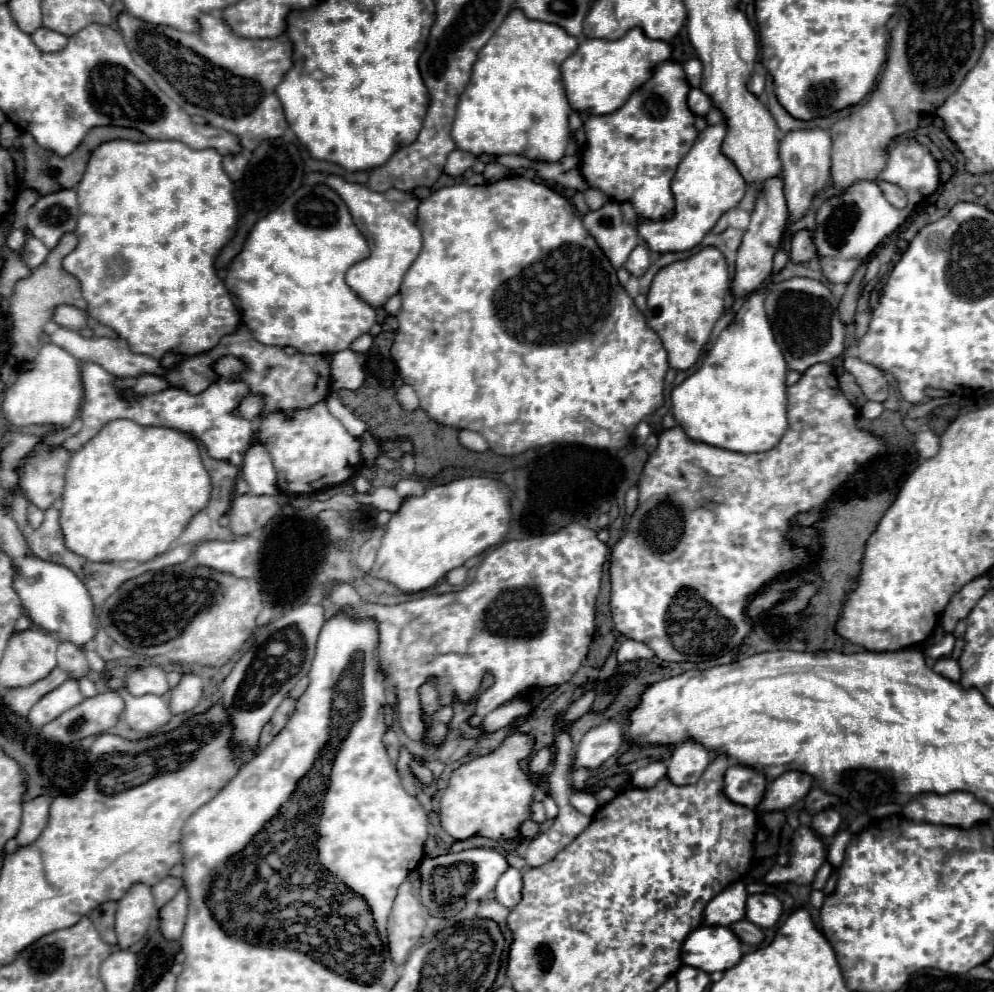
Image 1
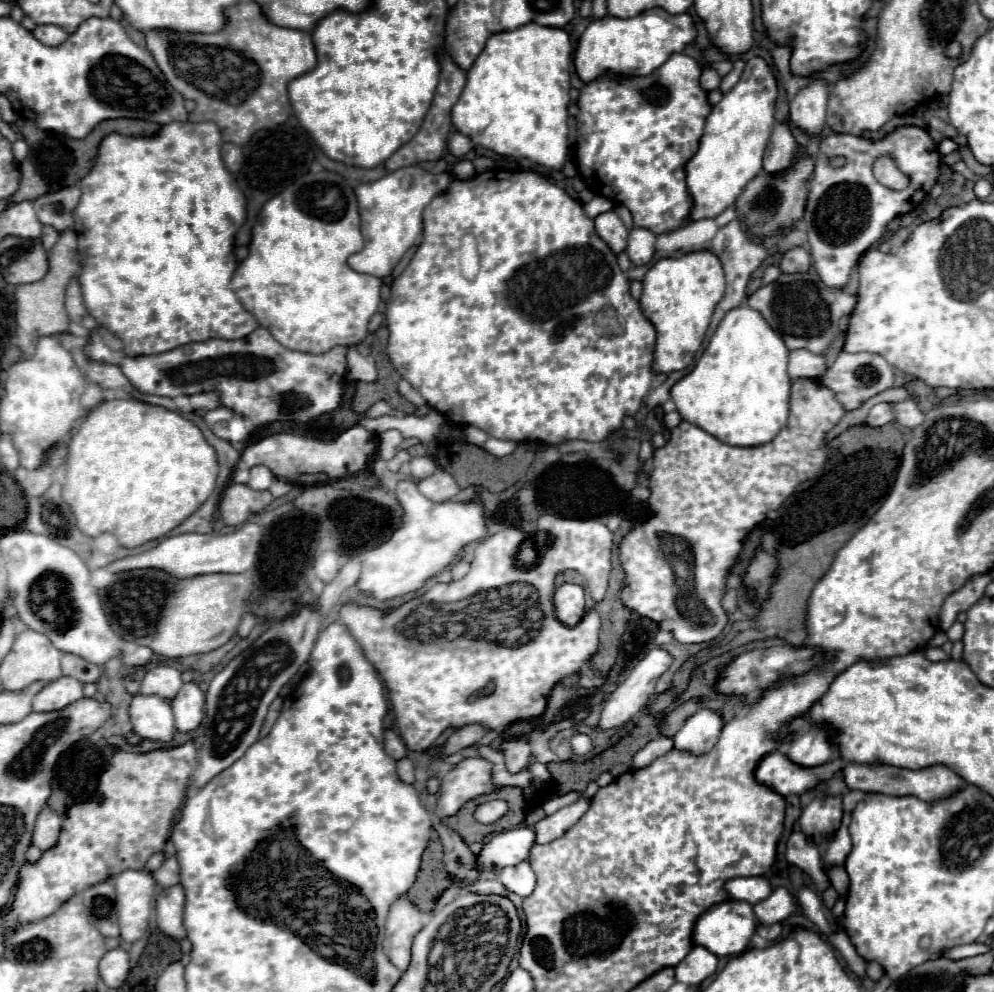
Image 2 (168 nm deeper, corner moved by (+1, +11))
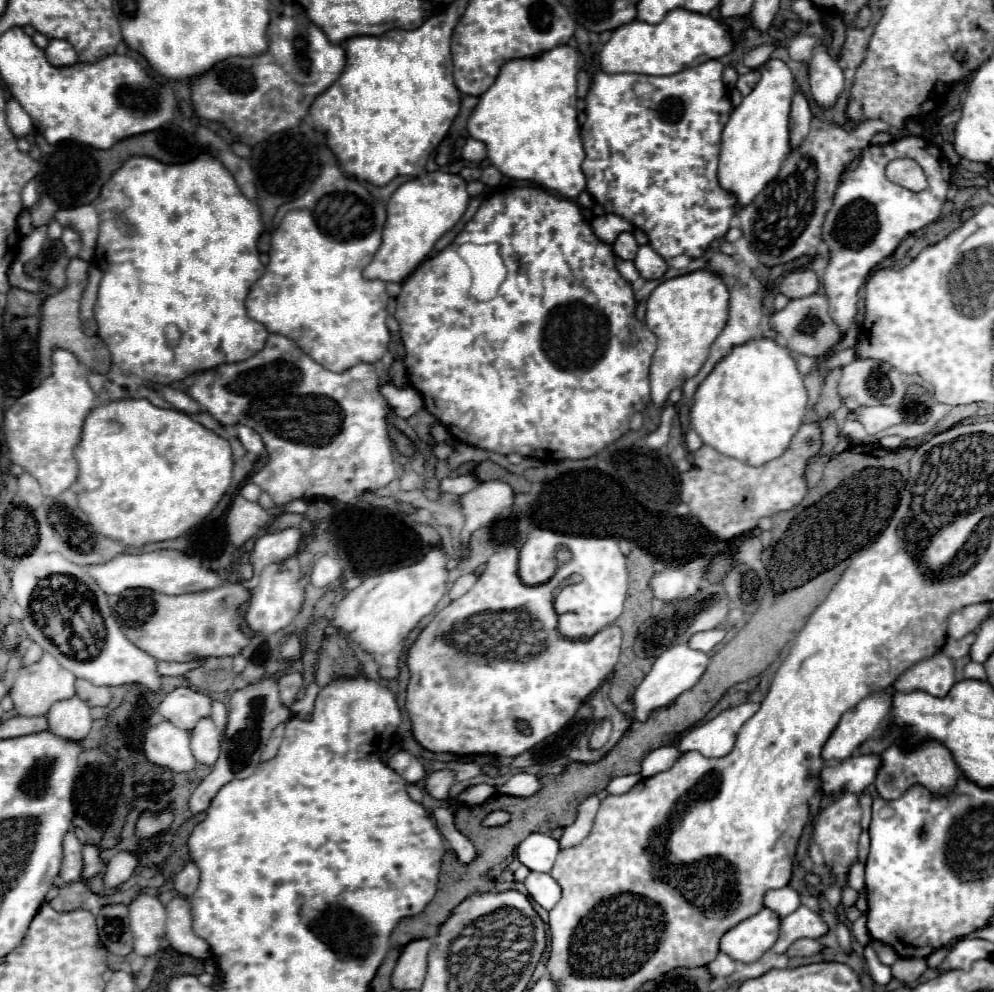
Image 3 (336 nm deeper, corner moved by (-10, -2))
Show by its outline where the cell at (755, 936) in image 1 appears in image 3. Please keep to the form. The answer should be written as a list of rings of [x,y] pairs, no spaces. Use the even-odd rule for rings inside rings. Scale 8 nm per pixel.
[[[801,938],[801,940],[793,942],[785,954],[787,954],[787,956],[811,956],[811,954],[815,954],[815,952],[819,952],[819,950],[821,950],[821,944],[819,944],[817,940]]]

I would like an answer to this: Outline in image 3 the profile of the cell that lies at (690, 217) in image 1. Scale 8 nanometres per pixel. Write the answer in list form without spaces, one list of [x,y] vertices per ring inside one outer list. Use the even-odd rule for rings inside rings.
[[[767,60],[761,80],[749,96],[733,110],[721,142],[719,186],[737,198],[737,206],[749,206],[755,196],[779,174],[781,162],[789,156],[789,110],[795,94],[793,74],[781,60]]]

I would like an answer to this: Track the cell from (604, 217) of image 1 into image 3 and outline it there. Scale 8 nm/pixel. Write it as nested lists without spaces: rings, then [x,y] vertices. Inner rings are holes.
[[[621,232],[617,236],[617,240],[613,242],[613,252],[621,260],[633,260],[635,252],[637,252],[637,242],[635,242],[633,234],[631,232]]]

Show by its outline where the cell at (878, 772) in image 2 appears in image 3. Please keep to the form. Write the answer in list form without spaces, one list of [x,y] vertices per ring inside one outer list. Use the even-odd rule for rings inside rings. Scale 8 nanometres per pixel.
[[[925,742],[915,748],[889,746],[881,754],[881,766],[879,766],[879,772],[875,778],[875,788],[883,800],[897,800],[903,792],[907,792],[907,788],[911,788],[915,784],[925,786],[933,796],[945,796],[955,788],[959,776],[961,776],[961,772],[957,768],[957,764],[953,762],[951,752],[947,748],[943,748],[943,744],[939,744],[939,742]]]

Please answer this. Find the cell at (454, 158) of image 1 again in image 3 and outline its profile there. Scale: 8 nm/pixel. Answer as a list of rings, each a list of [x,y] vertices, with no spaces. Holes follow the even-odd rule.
[[[467,140],[465,142],[465,146],[463,146],[463,158],[467,160],[467,162],[475,162],[475,164],[479,164],[481,160],[485,160],[487,158],[487,152],[485,152],[485,144],[483,142],[479,142],[479,140]]]

